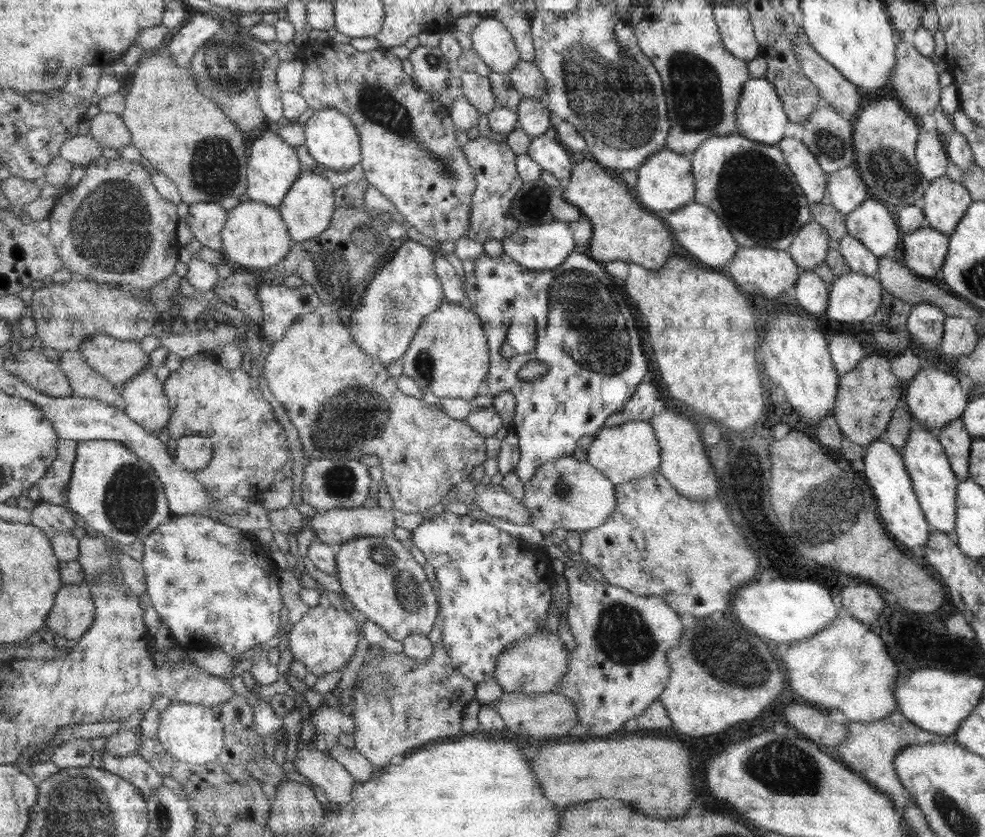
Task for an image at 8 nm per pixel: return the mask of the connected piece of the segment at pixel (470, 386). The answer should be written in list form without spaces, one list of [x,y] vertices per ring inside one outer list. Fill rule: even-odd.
[[[445,301],[435,313],[423,320],[403,360],[403,373],[414,380],[424,391],[435,393],[441,398],[463,398],[473,400],[479,394],[481,382],[490,375],[490,344],[481,318],[471,309],[458,303]]]

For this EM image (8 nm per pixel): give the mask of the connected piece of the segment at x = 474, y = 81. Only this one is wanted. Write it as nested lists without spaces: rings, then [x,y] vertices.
[[[462,71],[460,78],[462,97],[477,107],[481,114],[487,116],[498,106],[493,87],[491,87],[491,79],[488,76],[477,74],[477,72]]]

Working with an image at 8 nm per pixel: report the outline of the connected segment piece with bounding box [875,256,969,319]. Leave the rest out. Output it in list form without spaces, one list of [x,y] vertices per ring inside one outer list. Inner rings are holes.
[[[881,256],[875,278],[890,295],[910,305],[929,303],[939,308],[946,317],[955,316],[967,319],[969,304],[945,294],[943,290],[923,282],[897,258]]]

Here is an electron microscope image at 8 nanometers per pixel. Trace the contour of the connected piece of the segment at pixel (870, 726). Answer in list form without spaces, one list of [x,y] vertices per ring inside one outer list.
[[[899,711],[891,712],[889,716],[883,716],[881,720],[875,722],[846,722],[848,729],[848,738],[839,746],[835,746],[839,761],[849,768],[849,770],[857,773],[872,785],[875,789],[887,796],[900,794],[904,799],[914,800],[907,793],[907,789],[901,785],[899,777],[895,776],[895,767],[893,767],[893,758],[896,753],[903,750],[905,746],[921,745],[926,743],[945,743],[954,742],[954,736],[941,736],[925,732],[921,728],[914,726],[911,721],[907,720]]]

